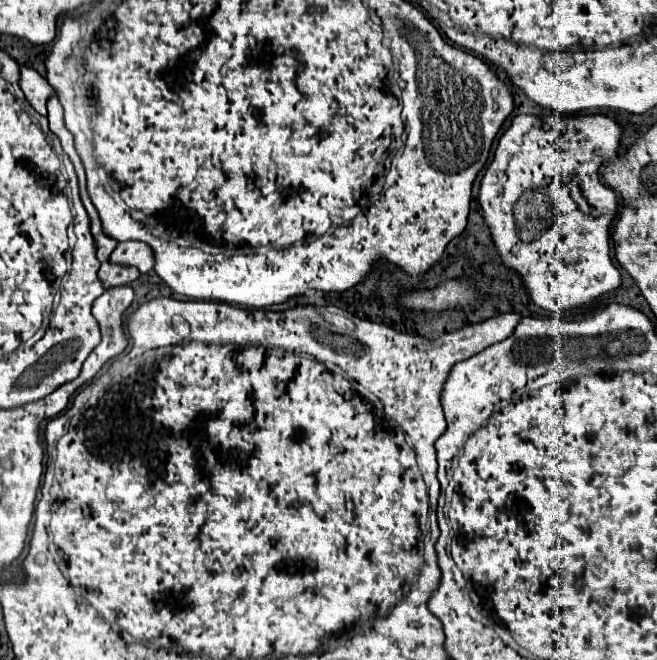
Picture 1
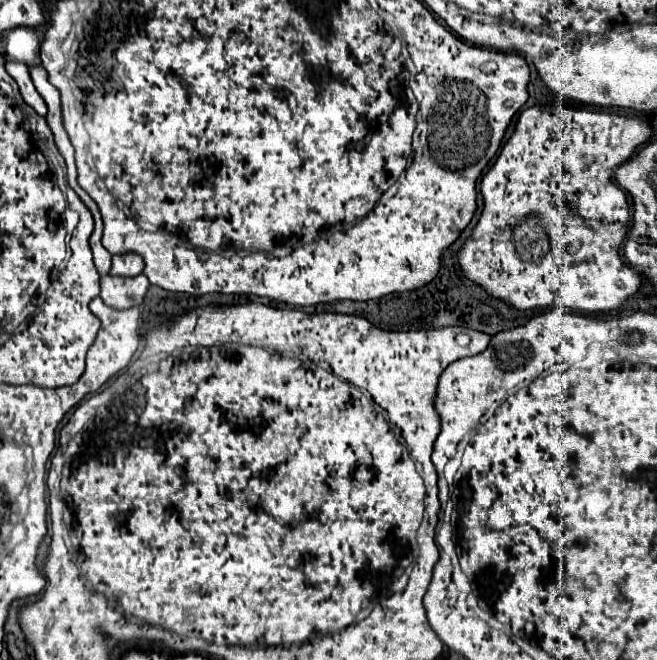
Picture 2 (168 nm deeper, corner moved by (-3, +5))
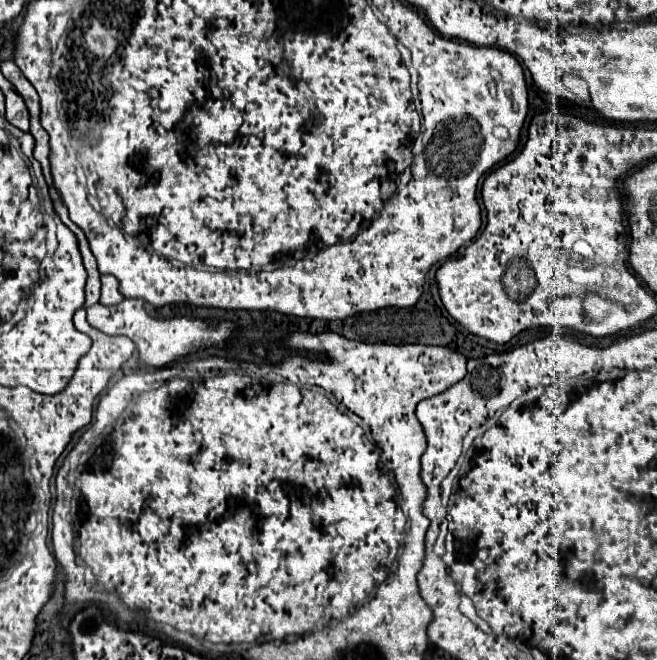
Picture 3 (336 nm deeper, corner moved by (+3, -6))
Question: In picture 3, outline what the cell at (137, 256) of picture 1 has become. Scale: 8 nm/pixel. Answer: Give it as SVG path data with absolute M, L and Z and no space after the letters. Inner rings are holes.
M101 275L101 303L103 305L117 305L121 303L125 297L121 295L121 291L117 291L117 279L113 279L113 275Z

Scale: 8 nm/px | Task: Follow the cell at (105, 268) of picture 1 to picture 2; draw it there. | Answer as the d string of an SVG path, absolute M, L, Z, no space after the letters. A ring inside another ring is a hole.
M143 274L135 276L131 280L103 276L99 298L115 310L125 310L125 308L139 306L143 302L147 290L149 290L149 280Z

